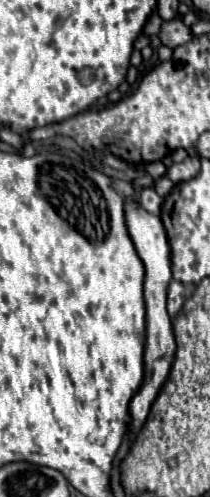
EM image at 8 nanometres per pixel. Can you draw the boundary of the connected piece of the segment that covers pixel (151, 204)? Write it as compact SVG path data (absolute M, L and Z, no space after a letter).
M153 187L141 189L139 199L141 199L141 205L143 205L147 211L157 211L157 201L163 201L163 197L159 197Z

